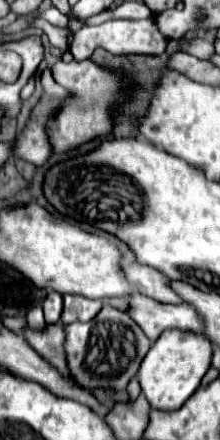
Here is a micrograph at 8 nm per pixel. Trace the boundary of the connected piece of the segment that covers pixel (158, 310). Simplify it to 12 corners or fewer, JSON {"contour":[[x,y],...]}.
{"contour":[[129,294],[127,314],[155,342],[167,328],[203,330],[189,304]]}

